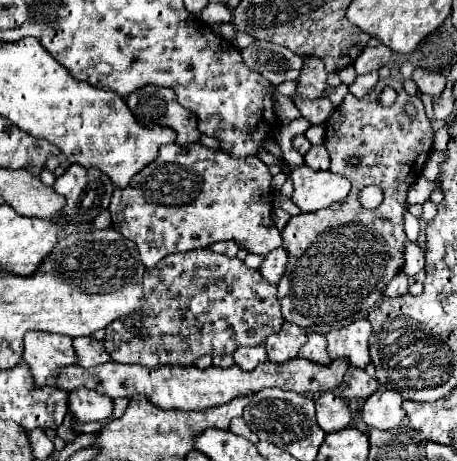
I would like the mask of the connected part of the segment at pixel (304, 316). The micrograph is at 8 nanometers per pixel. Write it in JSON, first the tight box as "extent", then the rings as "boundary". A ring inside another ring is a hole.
{"extent":[278,77,434,329],"boundary":[[[388,77],[380,79],[380,83],[374,87],[374,91],[362,99],[354,97],[348,93],[342,101],[340,107],[334,109],[330,119],[326,121],[326,149],[330,153],[330,171],[338,173],[352,183],[350,195],[342,203],[334,203],[334,207],[326,207],[326,211],[316,211],[316,213],[300,213],[296,217],[290,217],[282,231],[282,247],[288,251],[288,265],[286,273],[278,283],[278,301],[282,305],[282,315],[286,321],[300,325],[302,329],[310,327],[320,327],[320,325],[340,325],[344,319],[354,317],[360,311],[366,311],[374,307],[378,301],[384,299],[384,289],[390,283],[390,279],[402,271],[404,267],[404,243],[406,243],[406,233],[404,233],[404,213],[408,209],[406,193],[408,187],[420,177],[426,159],[430,157],[432,151],[432,139],[434,131],[430,125],[430,119],[424,113],[424,105],[420,97],[410,97],[400,79]],[[384,87],[392,87],[398,97],[390,107],[380,105],[378,95],[382,93]],[[406,103],[414,103],[418,107],[418,115],[410,119],[404,113]],[[350,155],[360,157],[360,165],[350,167],[346,159]],[[368,185],[378,185],[384,193],[384,201],[378,209],[366,211],[360,201],[358,193],[360,189]]]}

